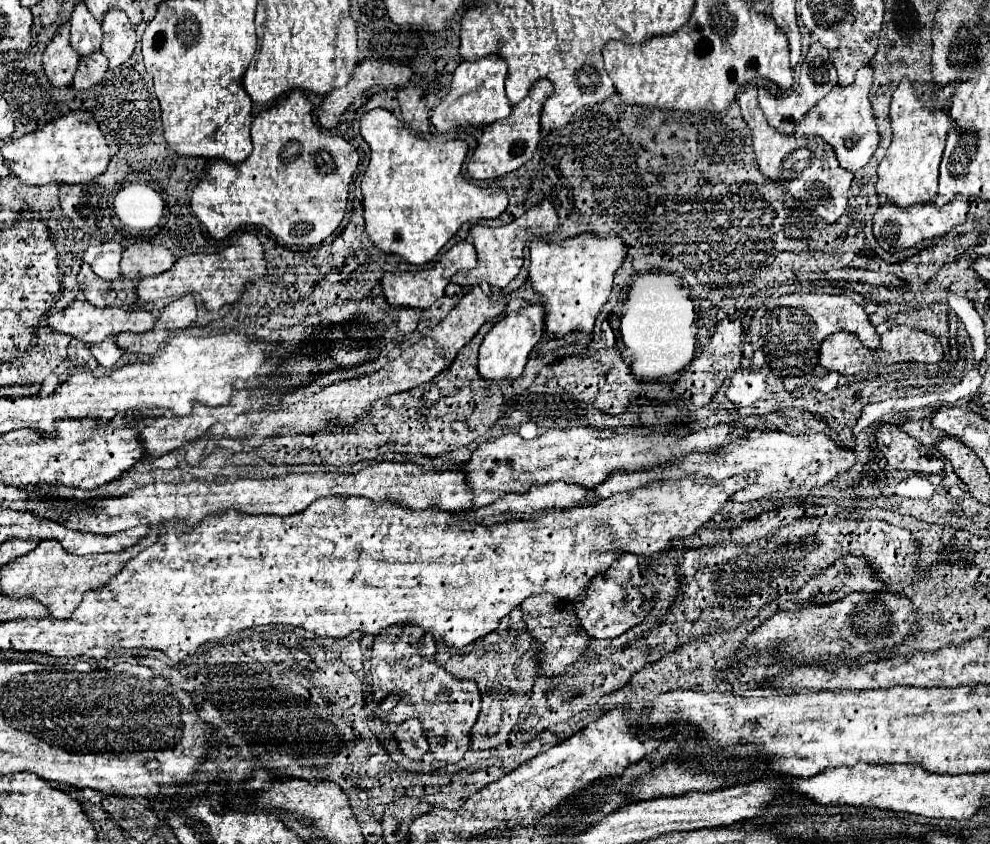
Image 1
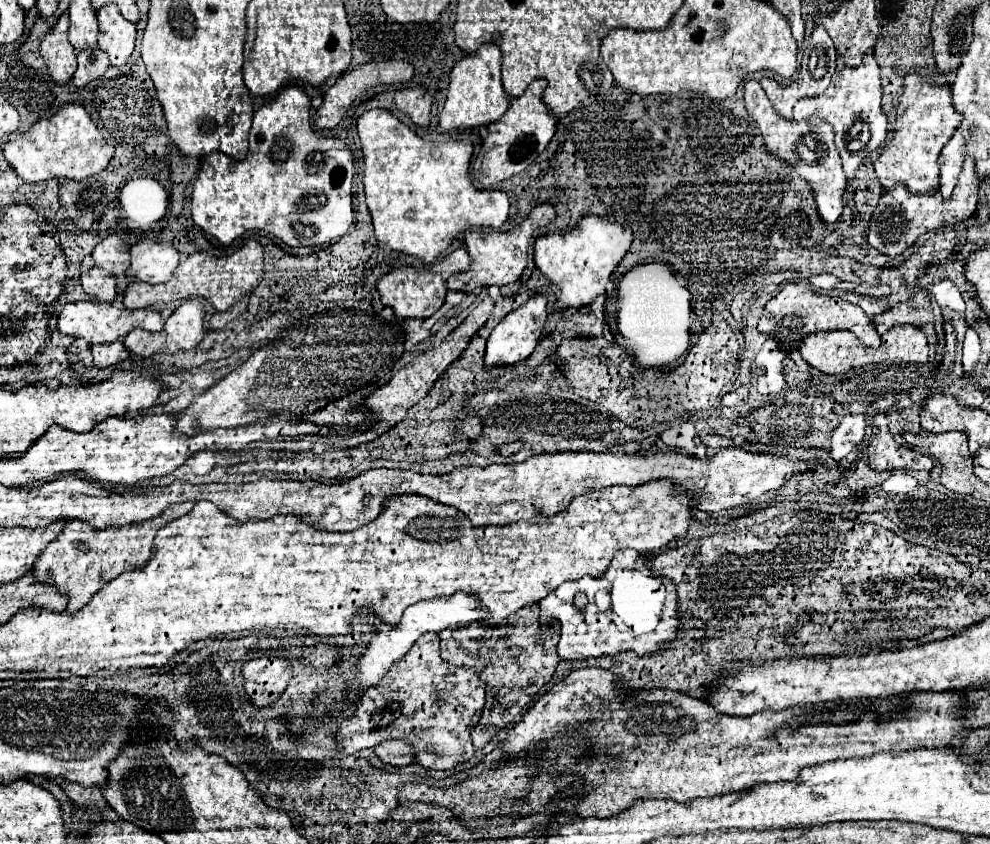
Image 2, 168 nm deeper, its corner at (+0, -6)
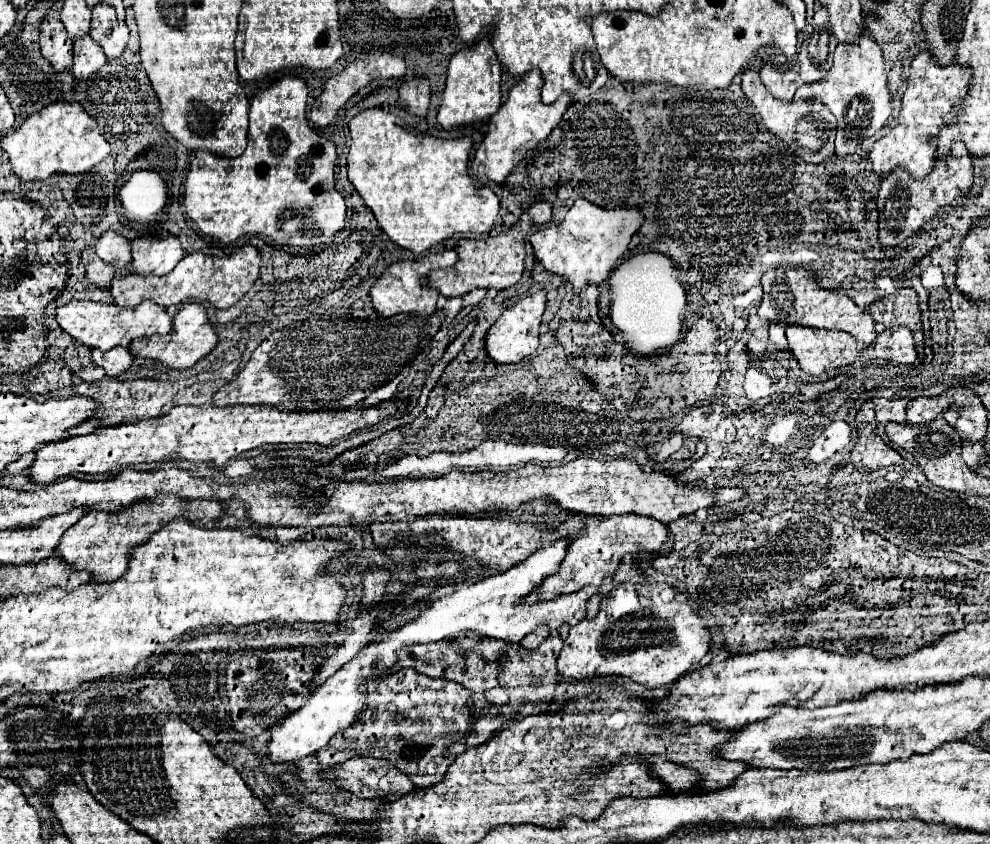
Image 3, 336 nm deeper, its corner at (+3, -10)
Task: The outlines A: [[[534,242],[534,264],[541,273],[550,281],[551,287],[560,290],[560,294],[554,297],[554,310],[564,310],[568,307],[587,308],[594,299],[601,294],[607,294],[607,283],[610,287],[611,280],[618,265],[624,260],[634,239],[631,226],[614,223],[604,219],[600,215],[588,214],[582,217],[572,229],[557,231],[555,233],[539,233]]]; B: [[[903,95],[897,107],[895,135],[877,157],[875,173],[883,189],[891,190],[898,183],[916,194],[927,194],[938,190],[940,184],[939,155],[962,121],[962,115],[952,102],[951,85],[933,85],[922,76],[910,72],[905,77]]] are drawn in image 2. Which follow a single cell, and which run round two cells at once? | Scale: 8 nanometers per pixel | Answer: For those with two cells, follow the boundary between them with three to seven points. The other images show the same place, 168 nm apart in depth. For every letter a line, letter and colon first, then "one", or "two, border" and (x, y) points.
A: one
B: one

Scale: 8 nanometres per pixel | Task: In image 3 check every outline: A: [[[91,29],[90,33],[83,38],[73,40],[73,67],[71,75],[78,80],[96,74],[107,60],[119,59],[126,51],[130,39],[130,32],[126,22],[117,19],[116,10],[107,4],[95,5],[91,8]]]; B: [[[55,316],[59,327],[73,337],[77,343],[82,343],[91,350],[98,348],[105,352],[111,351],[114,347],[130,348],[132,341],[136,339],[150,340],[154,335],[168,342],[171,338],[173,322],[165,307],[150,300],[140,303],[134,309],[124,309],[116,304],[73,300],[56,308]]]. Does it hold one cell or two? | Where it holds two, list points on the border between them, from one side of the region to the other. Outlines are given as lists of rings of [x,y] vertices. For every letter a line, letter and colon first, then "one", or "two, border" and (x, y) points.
A: two, border (90, 34), (100, 47), (107, 59)
B: one

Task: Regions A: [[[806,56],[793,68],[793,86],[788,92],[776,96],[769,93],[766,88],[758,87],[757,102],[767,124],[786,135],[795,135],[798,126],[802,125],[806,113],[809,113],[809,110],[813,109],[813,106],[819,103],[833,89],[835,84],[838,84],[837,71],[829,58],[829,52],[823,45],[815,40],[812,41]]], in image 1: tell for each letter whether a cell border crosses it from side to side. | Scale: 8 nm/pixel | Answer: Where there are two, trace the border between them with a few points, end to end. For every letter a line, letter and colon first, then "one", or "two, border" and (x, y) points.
A: one

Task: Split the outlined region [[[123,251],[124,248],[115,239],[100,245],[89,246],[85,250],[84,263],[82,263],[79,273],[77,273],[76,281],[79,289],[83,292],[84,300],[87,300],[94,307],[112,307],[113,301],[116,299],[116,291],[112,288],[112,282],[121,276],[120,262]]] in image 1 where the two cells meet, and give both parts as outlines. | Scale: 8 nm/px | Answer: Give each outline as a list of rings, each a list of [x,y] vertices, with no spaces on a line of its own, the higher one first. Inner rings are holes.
[[[116,240],[102,243],[96,246],[89,246],[83,255],[84,263],[90,265],[97,277],[105,281],[113,282],[121,276],[120,262],[124,248]]]
[[[82,263],[76,281],[83,292],[84,300],[94,307],[112,307],[113,301],[116,299],[116,291],[112,288],[112,282],[97,277],[89,264]]]

